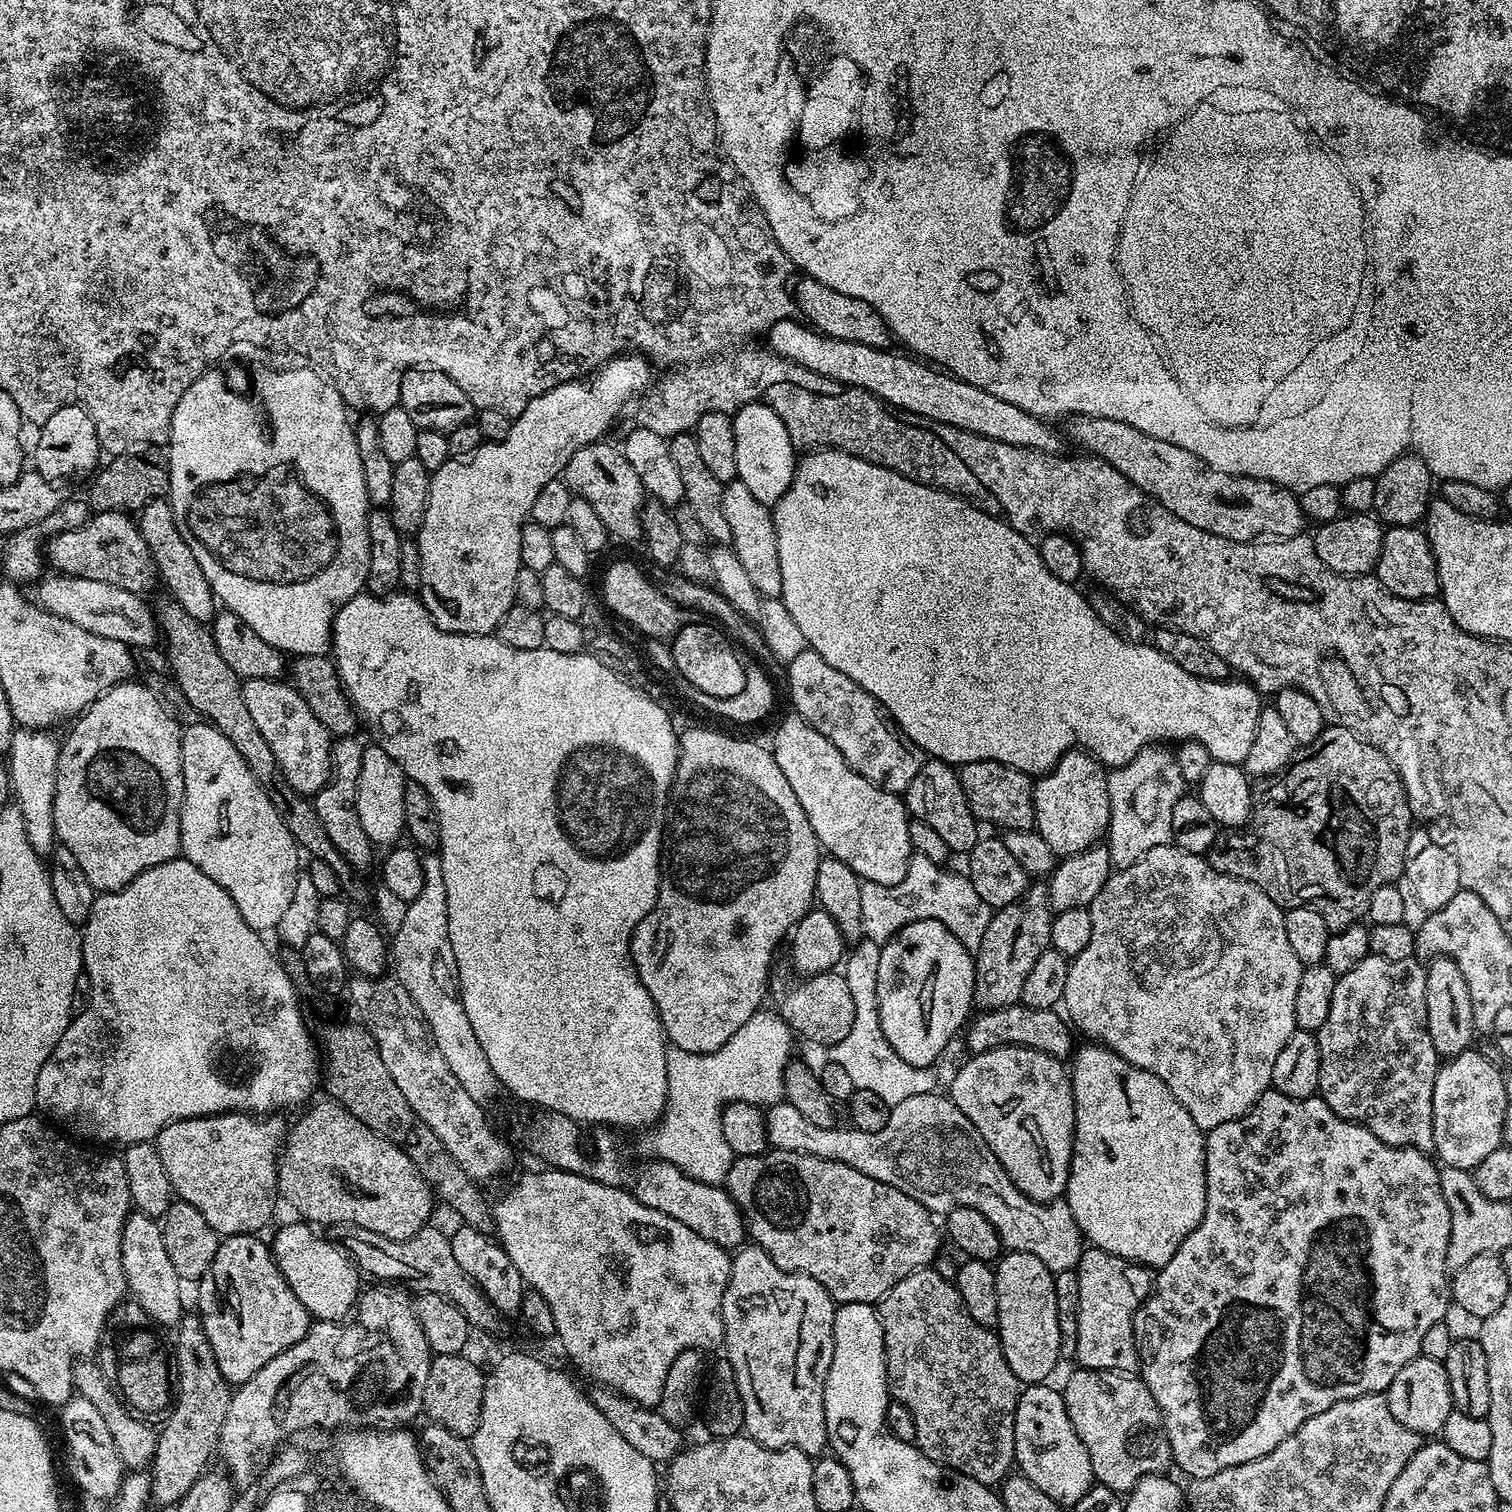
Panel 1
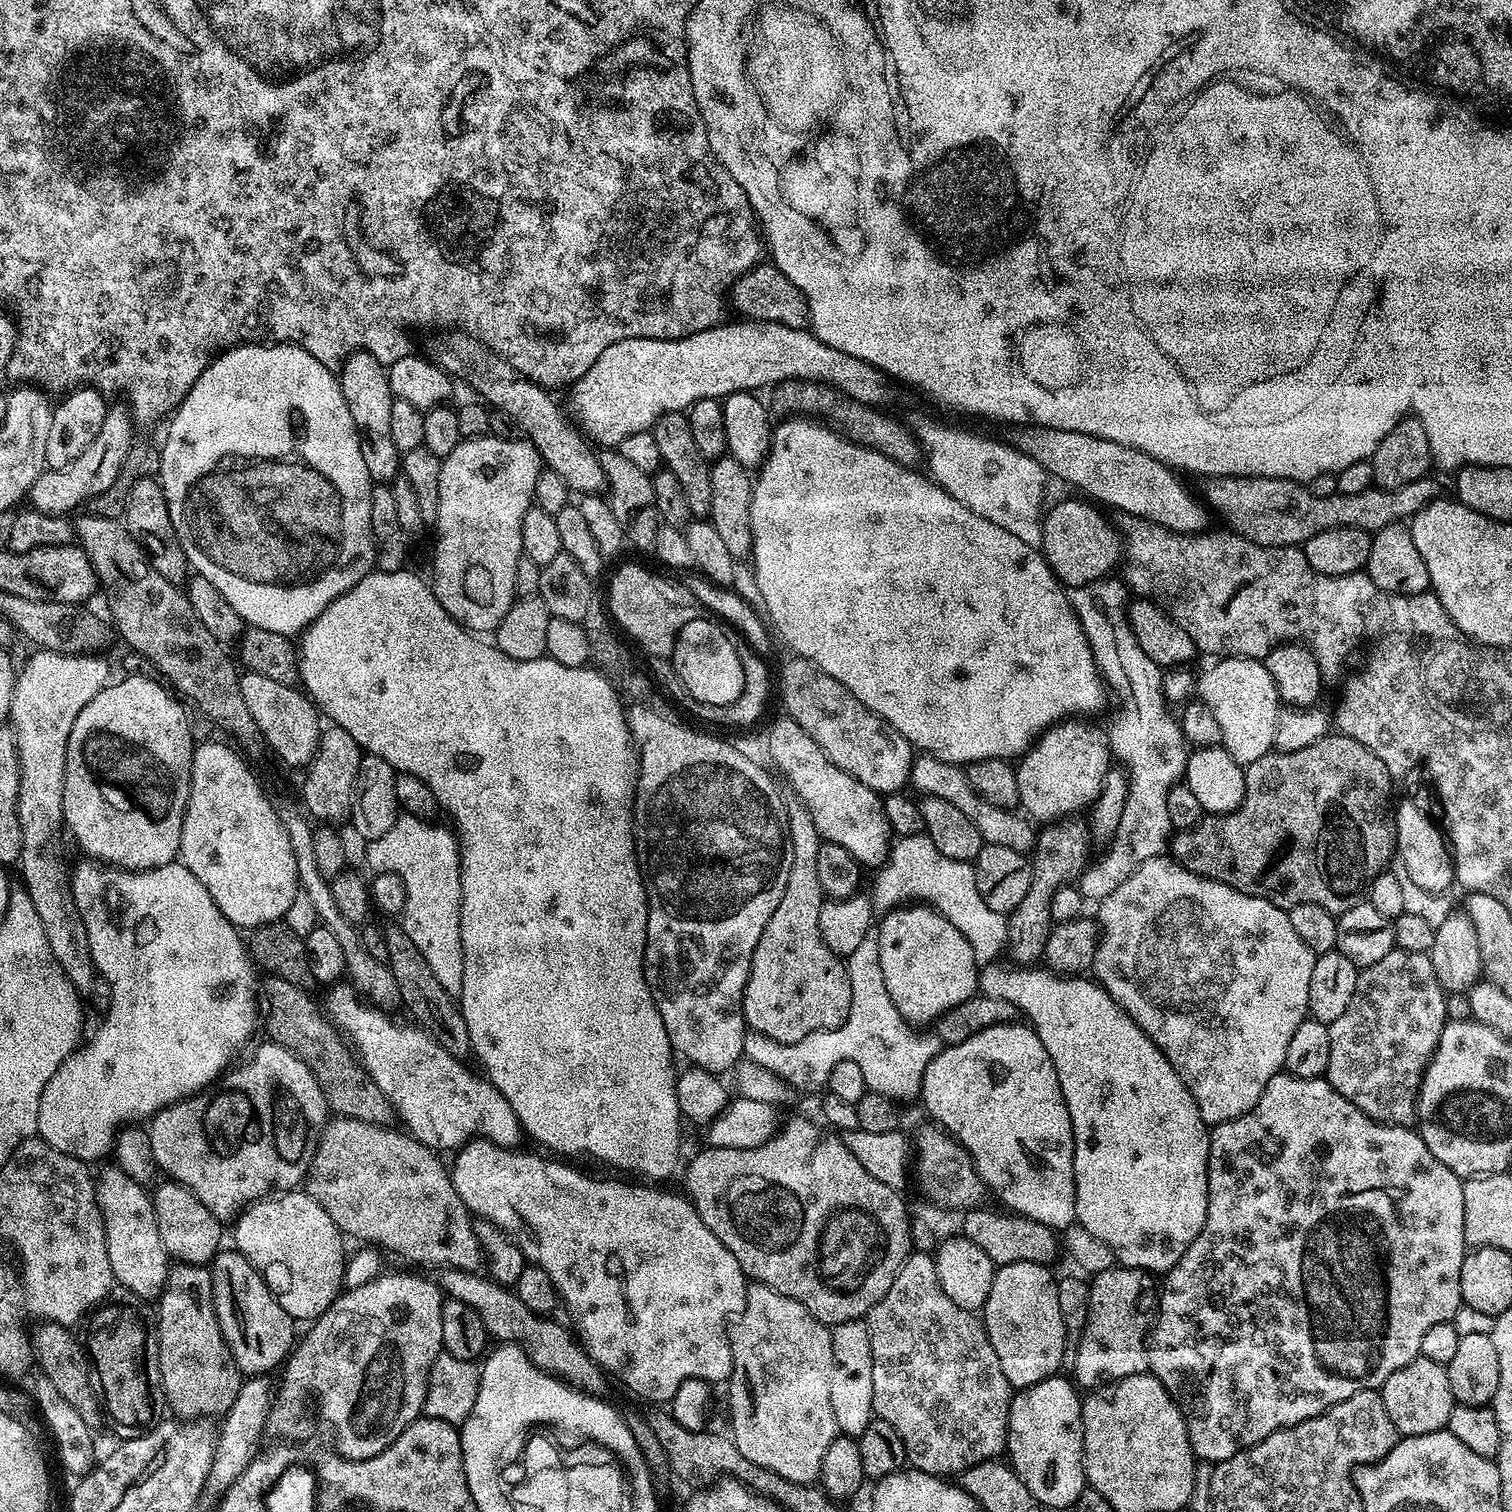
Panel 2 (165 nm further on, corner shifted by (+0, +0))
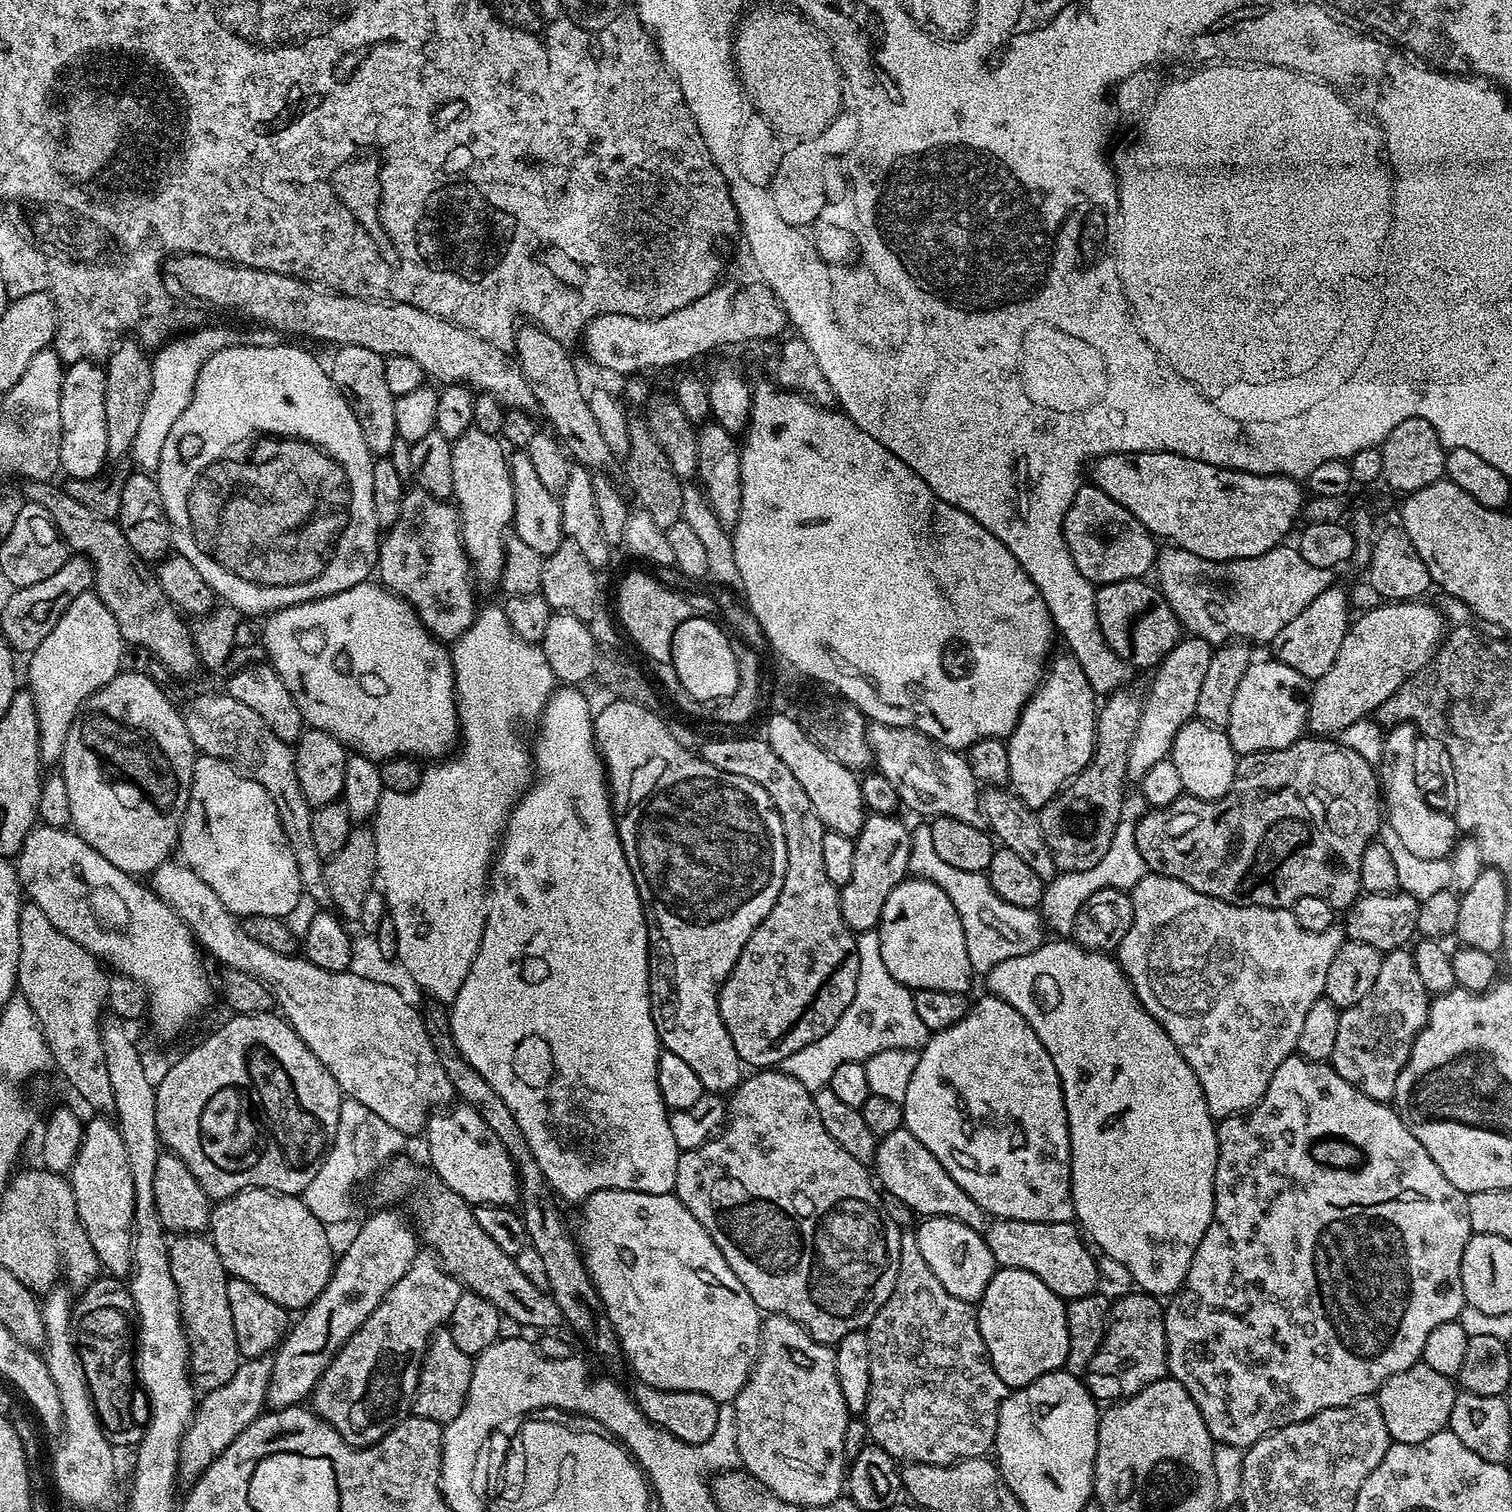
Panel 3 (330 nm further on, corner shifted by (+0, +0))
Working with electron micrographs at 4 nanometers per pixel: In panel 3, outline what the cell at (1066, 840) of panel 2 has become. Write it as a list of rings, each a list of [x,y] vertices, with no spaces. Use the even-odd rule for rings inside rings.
[[[1117,690],[1107,697],[1108,700],[1099,705],[1096,713],[1096,745],[1092,751],[1090,762],[1079,772],[1064,789],[1047,804],[1039,809],[1040,829],[1046,838],[1046,846],[1052,851],[1052,857],[1060,872],[1077,872],[1090,870],[1102,859],[1102,854],[1110,850],[1110,842],[1114,838],[1114,830],[1118,830],[1118,822],[1122,814],[1122,806],[1126,799],[1124,784],[1128,780],[1128,755],[1130,742],[1134,742],[1134,734],[1140,721],[1141,697],[1127,696],[1127,691]]]

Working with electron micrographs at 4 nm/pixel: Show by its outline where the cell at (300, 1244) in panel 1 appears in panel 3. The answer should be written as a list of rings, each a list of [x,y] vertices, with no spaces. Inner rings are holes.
[[[247,1188],[226,1200],[219,1201],[212,1209],[210,1239],[222,1258],[222,1266],[229,1277],[250,1282],[254,1290],[266,1294],[285,1310],[303,1310],[322,1294],[326,1282],[332,1276],[334,1252],[328,1241],[329,1229],[314,1216],[300,1196],[285,1196],[268,1192],[265,1188]]]

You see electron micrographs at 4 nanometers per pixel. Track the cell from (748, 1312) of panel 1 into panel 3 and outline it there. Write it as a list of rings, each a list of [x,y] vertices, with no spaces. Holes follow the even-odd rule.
[[[771,1314],[763,1317],[760,1325],[760,1352],[756,1356],[756,1363],[748,1380],[744,1383],[744,1389],[736,1395],[734,1401],[736,1409],[736,1429],[738,1430],[738,1454],[743,1471],[750,1473],[762,1486],[766,1486],[775,1496],[782,1498],[791,1504],[806,1506],[826,1506],[841,1499],[846,1488],[846,1457],[844,1454],[844,1439],[846,1438],[846,1426],[850,1419],[850,1413],[846,1406],[846,1398],[842,1398],[842,1386],[838,1386],[838,1374],[836,1373],[836,1349],[831,1344],[818,1342],[803,1326],[785,1316]]]

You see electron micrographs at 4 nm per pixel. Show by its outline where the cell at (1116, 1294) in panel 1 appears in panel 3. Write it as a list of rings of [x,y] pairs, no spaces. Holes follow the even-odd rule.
[[[1131,1290],[1120,1301],[1111,1305],[1108,1328],[1102,1342],[1088,1364],[1091,1375],[1105,1376],[1124,1391],[1125,1397],[1168,1376],[1168,1351],[1164,1329],[1165,1305],[1149,1292]]]

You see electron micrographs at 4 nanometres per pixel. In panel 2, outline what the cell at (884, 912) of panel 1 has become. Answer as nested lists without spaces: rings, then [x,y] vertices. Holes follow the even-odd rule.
[[[926,834],[922,836],[902,836],[893,843],[887,860],[880,865],[872,880],[870,901],[877,913],[887,914],[901,906],[915,902],[941,912],[970,942],[977,965],[991,964],[996,956],[1005,951],[1008,937],[1008,922],[1005,913],[990,910],[978,894],[975,867],[967,860],[946,858],[938,846]]]

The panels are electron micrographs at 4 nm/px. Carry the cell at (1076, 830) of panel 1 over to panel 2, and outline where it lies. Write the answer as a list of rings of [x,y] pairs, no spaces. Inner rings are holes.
[[[1069,718],[1053,724],[1019,757],[1015,765],[1019,807],[1033,821],[1059,822],[1073,814],[1080,814],[1076,812],[1083,813],[1092,807],[1092,803],[1104,789],[1104,775],[1108,773],[1114,757],[1107,731],[1088,723],[1092,722]]]

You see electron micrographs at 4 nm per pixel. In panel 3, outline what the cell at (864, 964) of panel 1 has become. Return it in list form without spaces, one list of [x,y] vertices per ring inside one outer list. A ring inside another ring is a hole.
[[[879,931],[859,933],[856,937],[858,946],[858,986],[854,990],[854,998],[850,1006],[834,1022],[834,1026],[822,1038],[810,1042],[810,1046],[802,1046],[802,1050],[794,1050],[790,1058],[779,1064],[779,1071],[790,1074],[790,1078],[802,1082],[806,1090],[816,1093],[819,1088],[826,1088],[834,1070],[842,1066],[844,1060],[865,1062],[872,1055],[884,1050],[917,1051],[923,1048],[929,1038],[925,1023],[918,1018],[914,1008],[913,989],[908,988],[890,970],[886,970],[886,962],[882,962],[882,942]]]

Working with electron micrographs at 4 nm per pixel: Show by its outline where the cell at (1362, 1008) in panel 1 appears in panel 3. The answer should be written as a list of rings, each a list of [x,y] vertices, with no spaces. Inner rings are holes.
[[[1407,947],[1385,952],[1383,957],[1378,978],[1374,978],[1374,986],[1366,990],[1366,998],[1358,998],[1354,1006],[1341,1011],[1338,1018],[1338,1039],[1334,1041],[1334,1054],[1330,1063],[1335,1072],[1342,1074],[1342,1078],[1346,1078],[1350,1086],[1362,1090],[1366,1098],[1392,1102],[1396,1099],[1398,1074],[1402,1074],[1402,1066],[1406,1066],[1410,1058],[1416,1035],[1424,1029],[1424,1024],[1428,1021],[1430,993],[1426,990],[1426,986],[1422,986],[1418,966],[1414,966],[1414,958]]]

